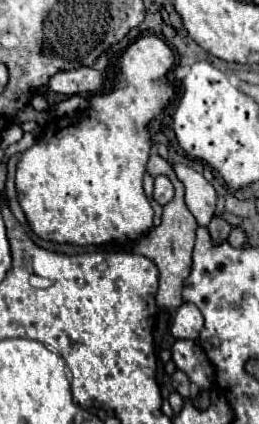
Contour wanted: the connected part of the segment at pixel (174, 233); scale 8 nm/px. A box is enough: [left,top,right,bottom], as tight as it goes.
[134,151,198,311]

